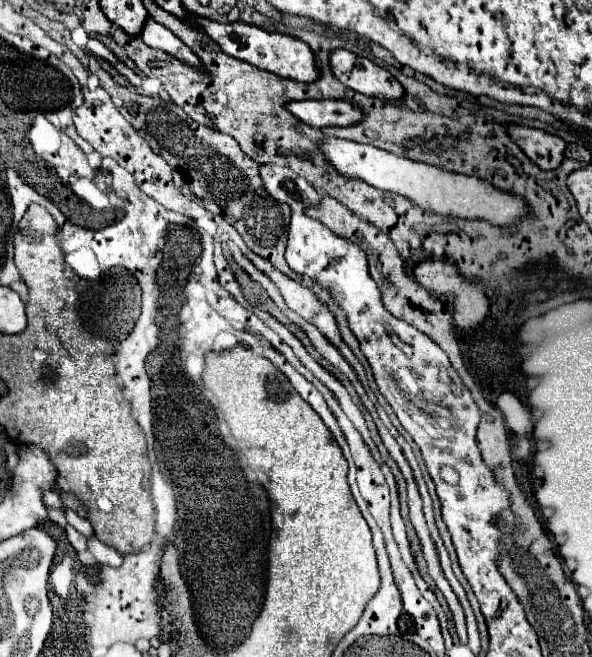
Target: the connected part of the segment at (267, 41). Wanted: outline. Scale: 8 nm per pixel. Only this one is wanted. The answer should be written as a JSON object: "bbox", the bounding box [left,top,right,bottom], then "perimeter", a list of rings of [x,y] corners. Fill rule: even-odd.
{"bbox":[195,20,319,82],"perimeter":[[[195,20],[195,26],[199,26],[201,30],[205,30],[219,46],[225,54],[239,58],[243,62],[249,62],[261,70],[273,72],[281,78],[291,78],[295,82],[315,82],[319,78],[319,70],[317,70],[317,62],[313,52],[309,50],[309,46],[293,36],[287,34],[275,34],[275,32],[267,32],[263,28],[257,26],[249,26],[243,22],[233,22],[233,24],[219,24],[219,22],[211,22],[211,20]]]}

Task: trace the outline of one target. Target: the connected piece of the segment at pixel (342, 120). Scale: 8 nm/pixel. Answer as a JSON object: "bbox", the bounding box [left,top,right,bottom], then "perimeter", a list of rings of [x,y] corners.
{"bbox":[285,100,363,128],"perimeter":[[[293,100],[287,102],[285,108],[313,128],[351,126],[363,118],[361,112],[345,100]]]}

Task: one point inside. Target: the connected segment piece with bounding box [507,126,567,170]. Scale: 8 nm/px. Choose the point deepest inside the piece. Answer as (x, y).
(547, 151)

